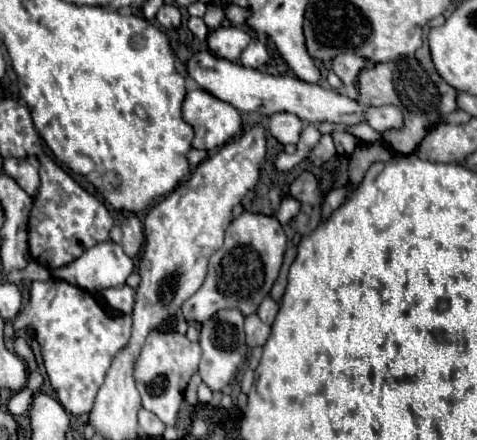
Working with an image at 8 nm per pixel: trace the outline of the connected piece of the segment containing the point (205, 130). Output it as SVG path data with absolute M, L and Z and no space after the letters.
M195 89L195 91L187 93L187 97L183 101L183 119L193 127L193 133L195 133L191 147L203 149L203 151L221 149L227 141L237 137L241 131L241 113L233 105L213 97L211 93L207 93L203 89Z

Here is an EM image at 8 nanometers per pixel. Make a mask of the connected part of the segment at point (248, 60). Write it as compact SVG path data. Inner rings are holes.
M257 37L251 39L251 43L247 45L247 49L241 53L241 65L243 67L251 67L251 69L263 67L267 63L267 59L269 59L267 47Z

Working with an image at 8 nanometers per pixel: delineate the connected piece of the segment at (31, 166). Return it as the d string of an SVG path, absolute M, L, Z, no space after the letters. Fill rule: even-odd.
M9 157L3 161L3 173L13 177L19 187L29 193L31 197L35 197L35 193L39 191L39 159L37 157L23 157L23 159L15 159Z

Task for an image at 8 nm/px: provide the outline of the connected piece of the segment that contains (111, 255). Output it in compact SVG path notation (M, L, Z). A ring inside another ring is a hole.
M109 239L87 249L71 265L53 269L53 275L91 293L99 293L103 289L123 287L133 267L133 259L123 253L119 243Z

